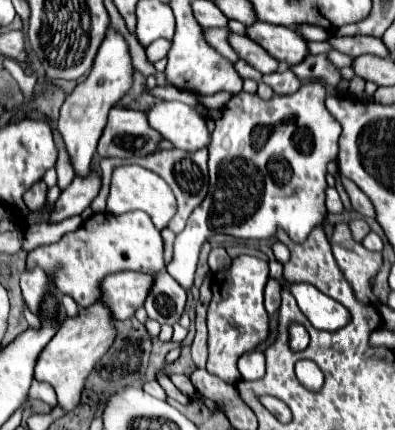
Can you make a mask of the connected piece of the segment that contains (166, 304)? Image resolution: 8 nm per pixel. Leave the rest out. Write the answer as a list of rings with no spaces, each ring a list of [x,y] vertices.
[[[166,271],[156,273],[144,303],[148,317],[156,319],[158,323],[174,325],[178,323],[184,305],[186,305],[186,291]]]

